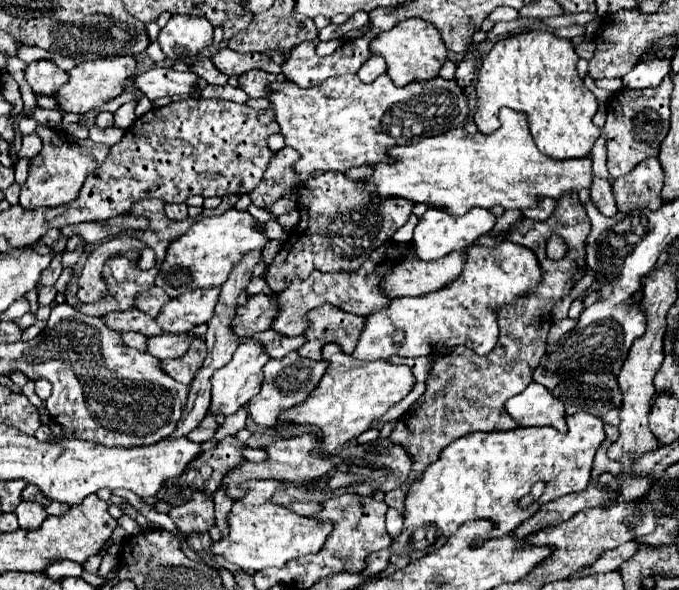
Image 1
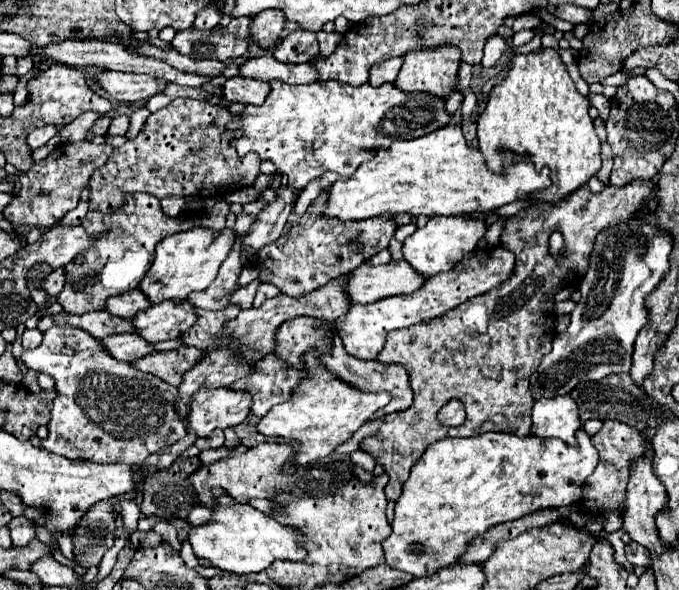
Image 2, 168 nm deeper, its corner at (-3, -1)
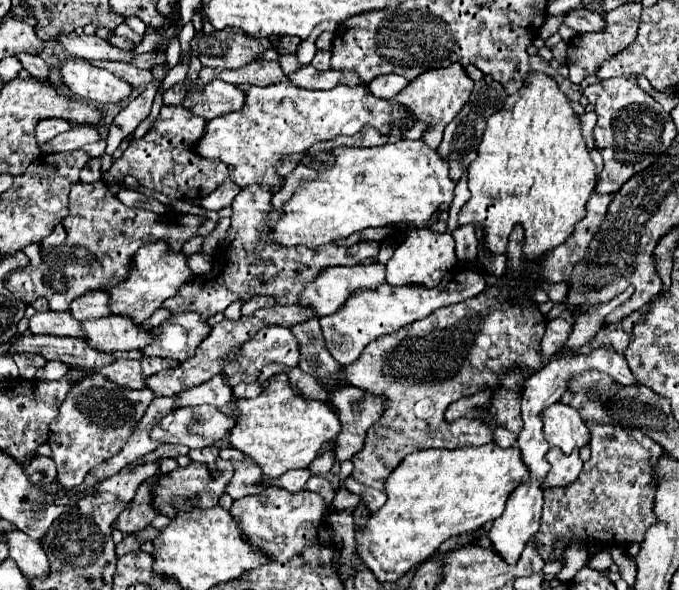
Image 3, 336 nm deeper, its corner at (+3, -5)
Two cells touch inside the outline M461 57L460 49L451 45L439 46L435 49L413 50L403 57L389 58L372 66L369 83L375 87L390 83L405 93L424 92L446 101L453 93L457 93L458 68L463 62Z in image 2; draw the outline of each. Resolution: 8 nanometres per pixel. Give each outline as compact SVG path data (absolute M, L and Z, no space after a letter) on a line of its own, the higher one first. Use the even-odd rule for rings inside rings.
M451 45L407 52L401 57L403 65L394 86L405 93L424 92L446 101L453 93L457 93L458 68L460 68L460 63L463 62L461 57L460 49Z
M401 57L389 58L388 60L378 62L378 64L372 66L369 83L375 87L386 83L395 84L396 79L399 78L402 65Z

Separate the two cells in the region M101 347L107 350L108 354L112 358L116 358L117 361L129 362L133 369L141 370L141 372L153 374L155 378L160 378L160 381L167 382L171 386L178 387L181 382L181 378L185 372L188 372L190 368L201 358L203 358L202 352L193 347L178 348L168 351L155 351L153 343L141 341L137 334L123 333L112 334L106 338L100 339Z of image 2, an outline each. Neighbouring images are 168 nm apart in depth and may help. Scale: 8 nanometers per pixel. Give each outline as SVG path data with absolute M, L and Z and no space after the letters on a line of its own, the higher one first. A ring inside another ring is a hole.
M134 332L109 335L100 339L100 344L112 358L123 362L133 362L143 358L143 355L155 352L153 343L141 341Z
M193 347L178 348L168 351L155 351L129 362L133 369L153 374L160 381L178 387L185 372L194 367L203 358L202 352Z

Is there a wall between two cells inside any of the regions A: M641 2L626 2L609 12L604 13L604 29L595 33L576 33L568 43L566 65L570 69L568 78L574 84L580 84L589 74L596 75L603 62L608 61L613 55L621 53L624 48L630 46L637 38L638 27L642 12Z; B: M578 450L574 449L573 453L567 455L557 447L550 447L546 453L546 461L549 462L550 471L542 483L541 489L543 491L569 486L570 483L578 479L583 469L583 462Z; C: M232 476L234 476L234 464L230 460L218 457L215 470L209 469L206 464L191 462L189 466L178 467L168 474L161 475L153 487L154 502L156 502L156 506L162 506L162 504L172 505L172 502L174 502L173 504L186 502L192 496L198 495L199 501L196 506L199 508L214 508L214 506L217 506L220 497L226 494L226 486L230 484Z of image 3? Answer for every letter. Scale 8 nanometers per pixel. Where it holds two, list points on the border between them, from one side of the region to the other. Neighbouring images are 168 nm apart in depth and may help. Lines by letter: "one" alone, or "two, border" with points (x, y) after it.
A: one
B: one
C: one

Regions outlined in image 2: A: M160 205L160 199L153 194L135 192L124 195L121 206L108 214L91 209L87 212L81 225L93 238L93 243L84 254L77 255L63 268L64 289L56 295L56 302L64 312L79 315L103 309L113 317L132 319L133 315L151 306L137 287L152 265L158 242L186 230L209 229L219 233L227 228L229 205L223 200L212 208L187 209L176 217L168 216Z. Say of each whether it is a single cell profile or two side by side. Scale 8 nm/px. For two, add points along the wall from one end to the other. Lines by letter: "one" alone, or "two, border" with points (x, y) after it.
A: two, border (136, 289), (108, 296), (104, 300), (103, 308)

